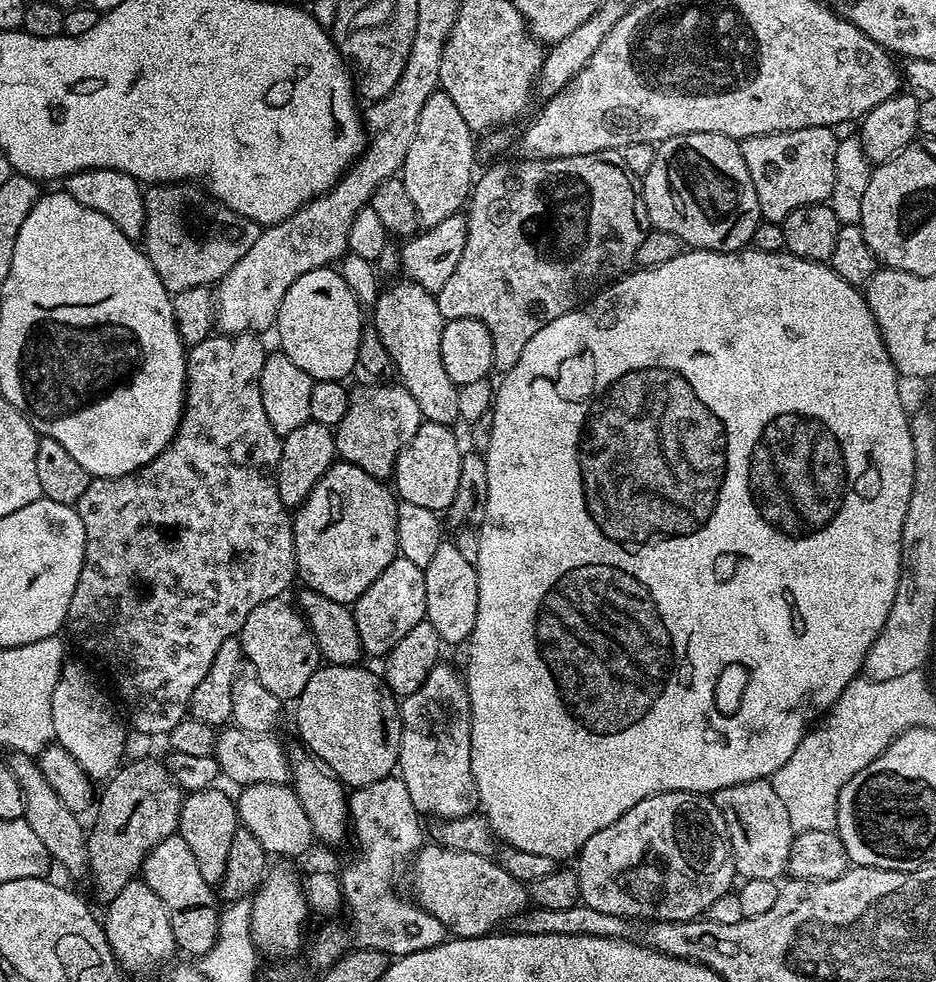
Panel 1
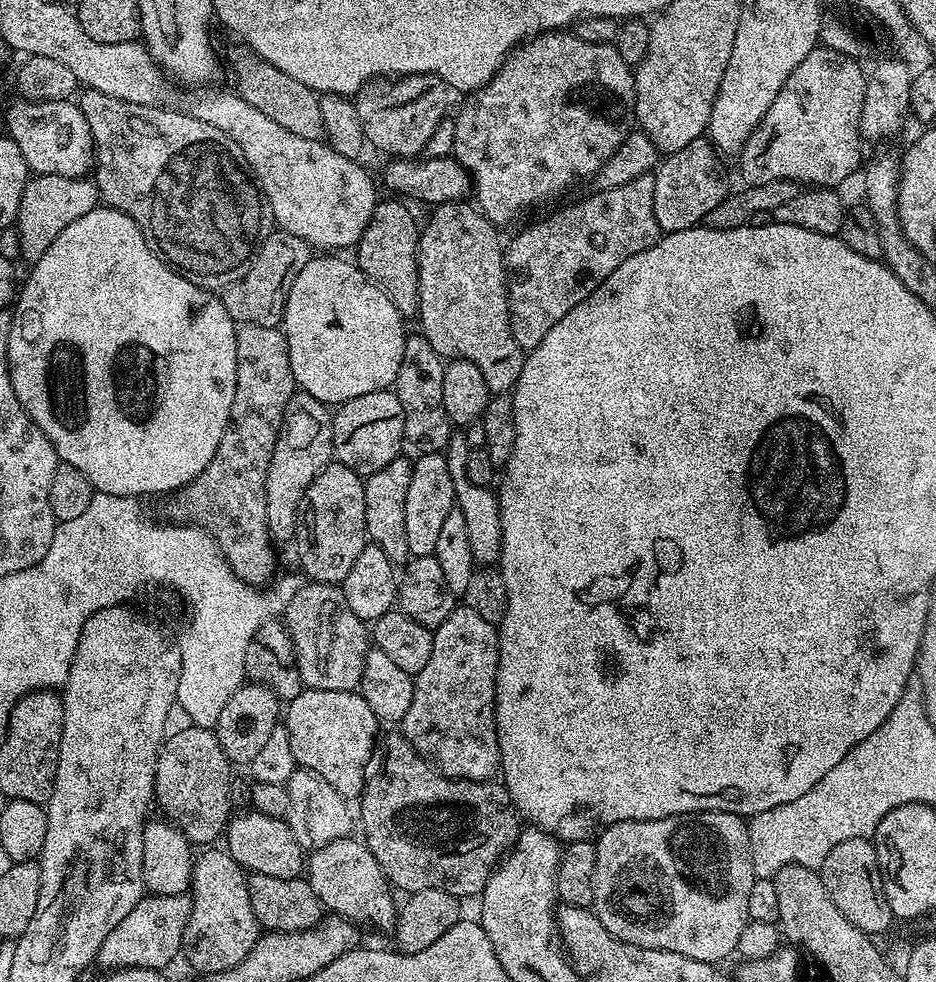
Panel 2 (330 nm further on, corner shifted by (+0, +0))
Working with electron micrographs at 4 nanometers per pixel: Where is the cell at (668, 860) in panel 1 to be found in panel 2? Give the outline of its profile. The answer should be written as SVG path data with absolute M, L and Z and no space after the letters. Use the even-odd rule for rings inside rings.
M683 812L681 816L667 816L657 820L627 820L603 829L595 841L598 854L598 870L594 874L594 902L591 909L596 917L610 930L612 936L622 938L634 946L670 950L674 954L686 954L698 962L716 964L728 955L735 953L739 946L739 934L749 921L748 899L753 882L752 855L748 841L748 826L745 817L735 816L729 812Z

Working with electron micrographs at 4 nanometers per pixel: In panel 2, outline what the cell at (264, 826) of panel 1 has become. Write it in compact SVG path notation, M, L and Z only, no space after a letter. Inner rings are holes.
M351 835L338 838L338 842L324 844L315 849L306 860L306 879L314 894L320 899L321 905L329 913L340 916L343 920L350 920L357 926L369 924L372 928L391 929L395 925L398 915L398 900L395 900L394 889L388 883L388 877L380 868L380 863L374 858L374 854L363 839L352 840Z

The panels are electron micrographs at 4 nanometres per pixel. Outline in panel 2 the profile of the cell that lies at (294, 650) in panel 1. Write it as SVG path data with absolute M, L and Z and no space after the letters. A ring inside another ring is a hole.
M305 583L288 603L286 623L305 688L343 692L359 689L364 659L370 647L370 632L365 621L360 620L354 610L350 610L343 587Z

